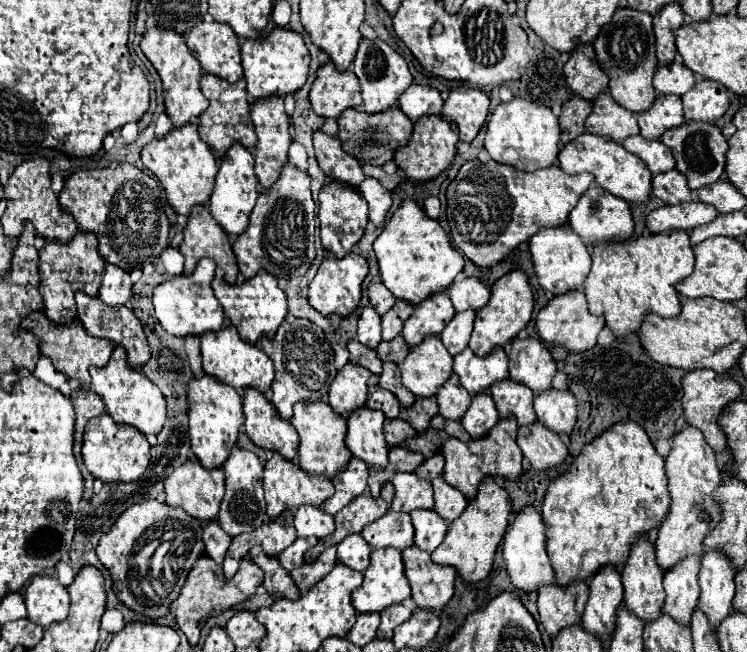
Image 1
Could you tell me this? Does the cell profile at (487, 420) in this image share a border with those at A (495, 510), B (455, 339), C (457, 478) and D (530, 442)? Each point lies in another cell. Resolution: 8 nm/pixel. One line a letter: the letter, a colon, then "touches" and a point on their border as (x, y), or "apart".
A: apart
B: apart
C: touches (487, 433)
D: apart

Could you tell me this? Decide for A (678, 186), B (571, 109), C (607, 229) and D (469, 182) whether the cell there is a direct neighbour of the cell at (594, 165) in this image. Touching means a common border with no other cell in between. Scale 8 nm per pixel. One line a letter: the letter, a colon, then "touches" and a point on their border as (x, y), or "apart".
A: touches (651, 185)
B: touches (573, 139)
C: touches (611, 193)
D: touches (577, 173)

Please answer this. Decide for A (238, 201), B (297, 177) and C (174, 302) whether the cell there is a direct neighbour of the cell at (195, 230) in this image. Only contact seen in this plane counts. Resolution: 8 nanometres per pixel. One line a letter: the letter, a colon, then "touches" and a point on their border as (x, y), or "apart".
A: touches (218, 223)
B: touches (236, 260)
C: touches (199, 261)

